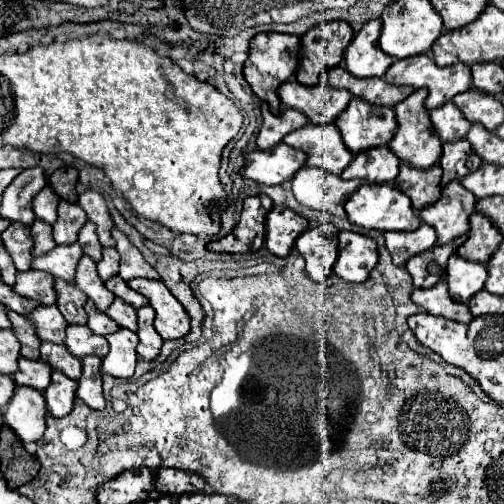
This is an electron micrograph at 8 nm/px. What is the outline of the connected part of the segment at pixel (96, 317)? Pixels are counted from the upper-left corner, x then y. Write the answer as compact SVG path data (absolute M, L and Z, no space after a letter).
M86 302L84 306L86 314L88 314L88 328L94 332L94 334L100 334L100 336L106 336L106 334L112 334L114 330L118 330L118 324L108 318L104 312L96 310L96 306L92 302Z

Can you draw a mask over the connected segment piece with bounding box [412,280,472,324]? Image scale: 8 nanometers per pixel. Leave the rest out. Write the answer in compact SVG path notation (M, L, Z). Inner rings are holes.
M440 280L436 286L426 288L426 290L416 288L412 292L412 302L422 306L428 314L434 314L434 316L444 316L444 318L450 318L450 320L456 320L456 322L462 322L462 324L472 320L470 308L466 304L454 302L450 298L448 284L444 280Z

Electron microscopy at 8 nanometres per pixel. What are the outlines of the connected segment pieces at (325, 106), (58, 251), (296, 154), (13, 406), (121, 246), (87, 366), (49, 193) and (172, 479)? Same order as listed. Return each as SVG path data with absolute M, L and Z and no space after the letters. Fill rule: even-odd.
M323 72L320 76L318 86L304 86L296 82L294 78L290 82L284 82L278 88L280 100L294 110L300 110L306 114L314 124L330 124L338 118L340 112L348 106L352 100L352 94L348 90L336 90L328 84L328 72Z
M78 244L56 246L48 254L36 256L32 260L32 268L44 270L44 272L52 274L54 278L62 278L72 284L80 258L82 258L82 248Z
M280 142L266 152L254 150L246 160L248 164L242 172L246 178L266 186L278 186L282 182L288 182L306 164L306 154Z
M16 386L12 400L6 406L4 422L22 442L38 442L44 434L46 402L42 392L30 386Z
M112 228L112 238L116 240L116 250L120 254L120 276L128 282L132 278L158 278L158 272L144 260L136 246L118 230Z
M84 356L82 358L82 376L78 380L76 396L94 410L104 410L106 400L102 394L102 376L100 376L100 358Z
M50 186L42 188L40 194L34 198L34 214L38 220L42 222L48 222L48 224L54 224L58 214L56 214L56 208L58 208L58 202L60 198L54 194L54 190Z
M164 468L156 472L156 490L160 494L168 496L182 496L182 494L198 494L206 486L206 480L202 480L198 474L176 470L176 468Z

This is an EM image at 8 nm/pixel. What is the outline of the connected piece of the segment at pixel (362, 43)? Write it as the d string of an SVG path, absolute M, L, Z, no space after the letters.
M380 20L366 22L364 28L352 38L344 54L344 68L356 78L374 78L384 76L392 58L380 50Z

